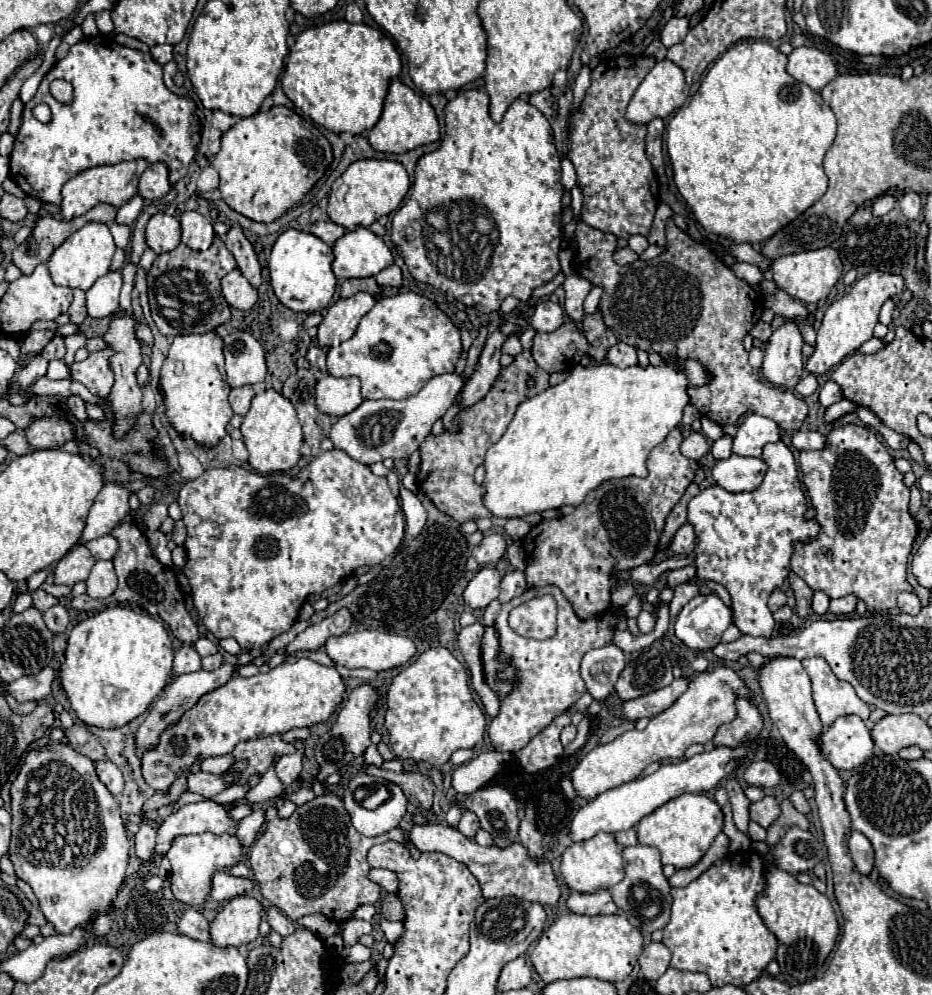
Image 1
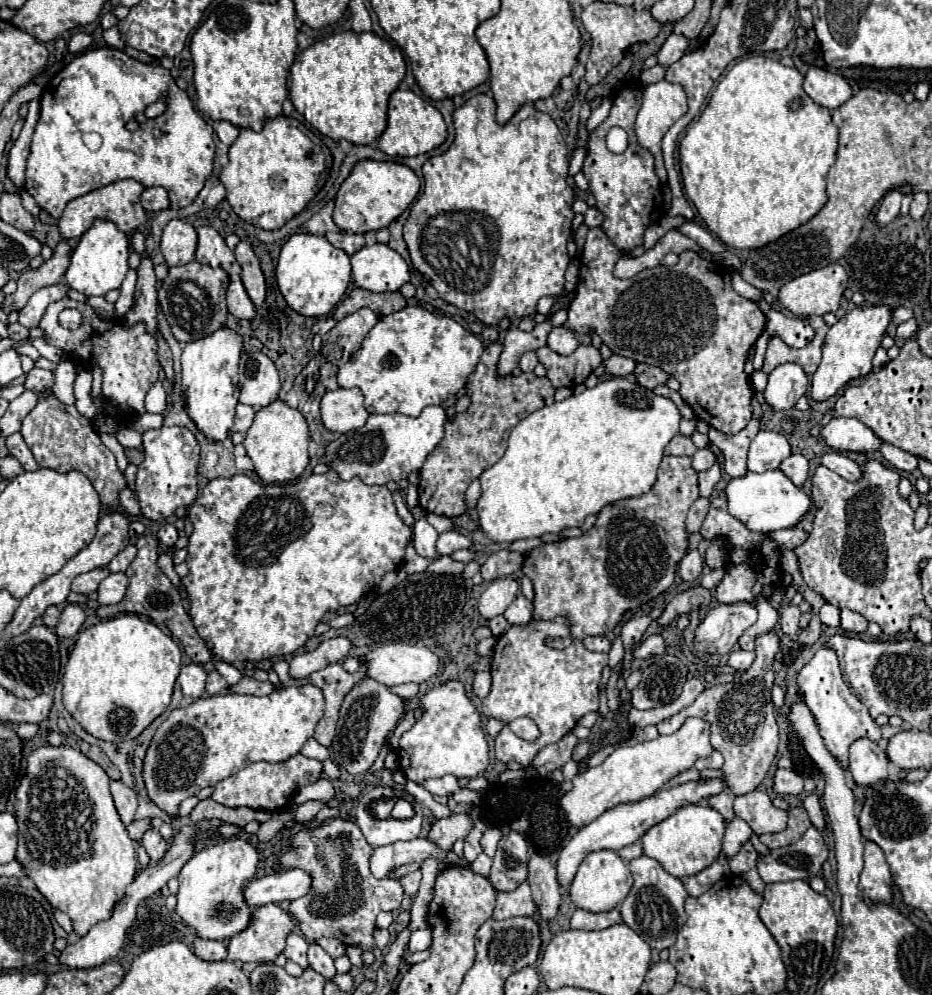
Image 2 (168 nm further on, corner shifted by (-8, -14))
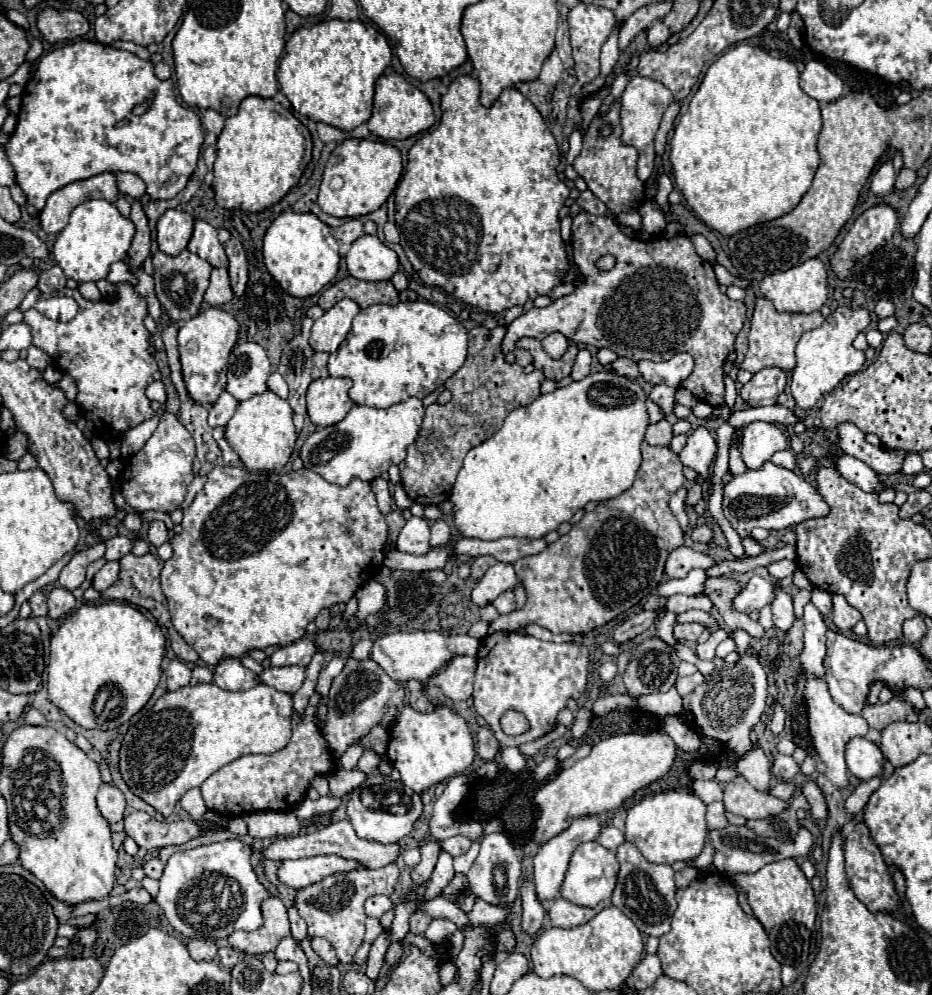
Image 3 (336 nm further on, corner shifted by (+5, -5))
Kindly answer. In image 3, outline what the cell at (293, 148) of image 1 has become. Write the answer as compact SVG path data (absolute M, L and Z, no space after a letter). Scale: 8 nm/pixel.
M244 98L236 116L226 118L226 126L216 142L218 158L212 184L216 204L230 210L260 212L280 202L302 176L304 136L298 126L300 120L272 98Z

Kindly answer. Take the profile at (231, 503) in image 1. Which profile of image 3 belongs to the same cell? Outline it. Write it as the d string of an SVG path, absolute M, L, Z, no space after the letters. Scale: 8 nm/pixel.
M216 466L214 470L208 472L208 480L206 480L202 492L198 492L194 502L184 510L182 534L176 534L174 540L170 542L174 554L170 558L170 564L166 560L162 566L160 582L162 582L162 592L168 602L168 612L172 616L172 626L184 638L186 644L194 646L200 660L206 664L212 664L212 666L216 666L224 658L240 658L242 654L246 654L254 648L266 650L270 646L284 646L284 644L296 642L304 636L306 626L318 616L318 612L322 608L330 608L334 604L348 602L354 596L354 592L362 586L362 582L368 582L374 578L376 564L382 566L382 560L384 560L386 538L388 538L386 518L378 510L376 496L370 490L368 482L354 478L346 488L340 488L304 468L298 472L276 474L276 472L250 472L250 470L236 468L236 466Z

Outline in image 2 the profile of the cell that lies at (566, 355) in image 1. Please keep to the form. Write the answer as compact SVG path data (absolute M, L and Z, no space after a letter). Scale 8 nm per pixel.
M579 345L571 355L557 355L549 347L535 351L547 369L547 379L553 387L577 387L601 365L601 353L593 345Z

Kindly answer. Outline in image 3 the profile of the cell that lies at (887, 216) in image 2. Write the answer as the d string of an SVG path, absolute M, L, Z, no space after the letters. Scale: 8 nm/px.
M886 160L886 162L882 162L882 164L876 168L876 172L872 174L870 190L872 190L876 196L890 194L892 188L894 188L894 180L896 180L896 174L894 174L892 160Z

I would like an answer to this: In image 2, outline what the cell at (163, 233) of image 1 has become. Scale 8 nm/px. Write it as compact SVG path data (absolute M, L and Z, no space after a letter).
M181 219L169 221L161 233L161 253L165 257L167 267L185 265L193 261L195 249L197 249L195 229Z

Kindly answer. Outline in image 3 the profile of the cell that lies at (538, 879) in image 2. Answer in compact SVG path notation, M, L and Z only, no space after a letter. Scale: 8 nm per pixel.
M526 880L522 890L520 890L520 898L522 898L522 930L526 930L528 934L538 934L542 928L542 920L546 916L546 910L542 906L542 902L536 898L532 880Z

